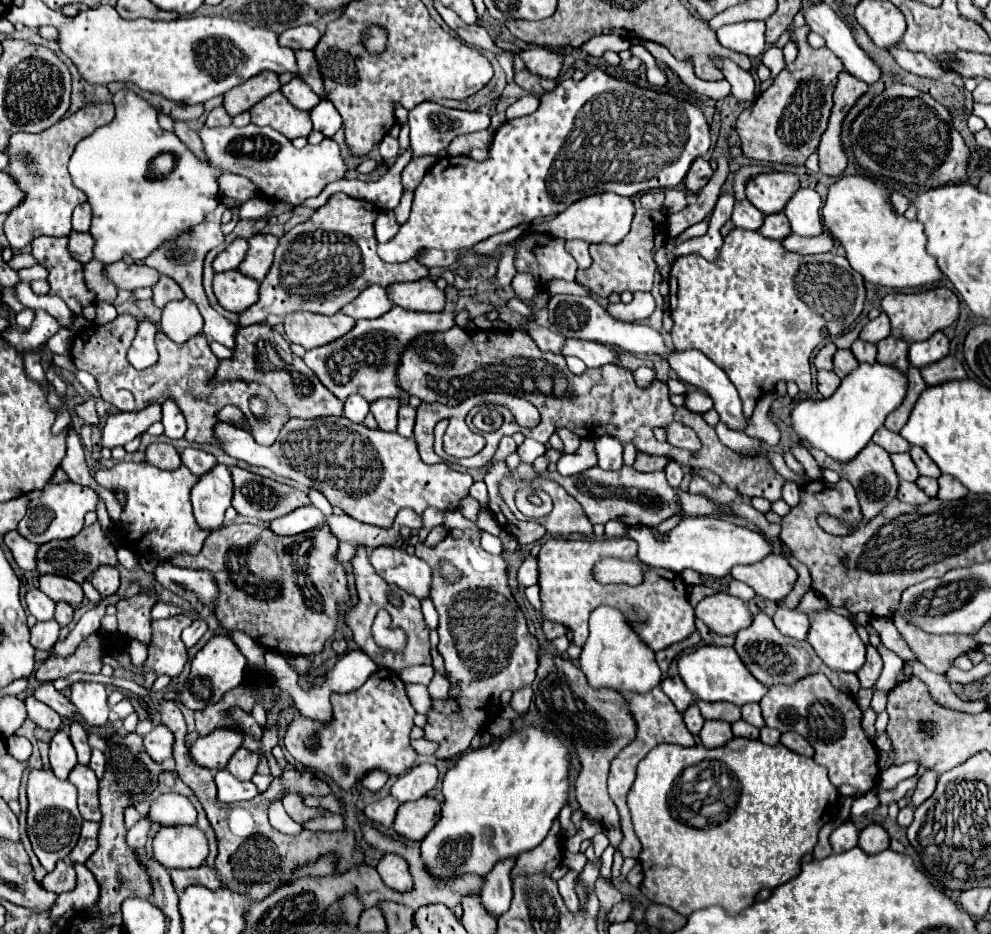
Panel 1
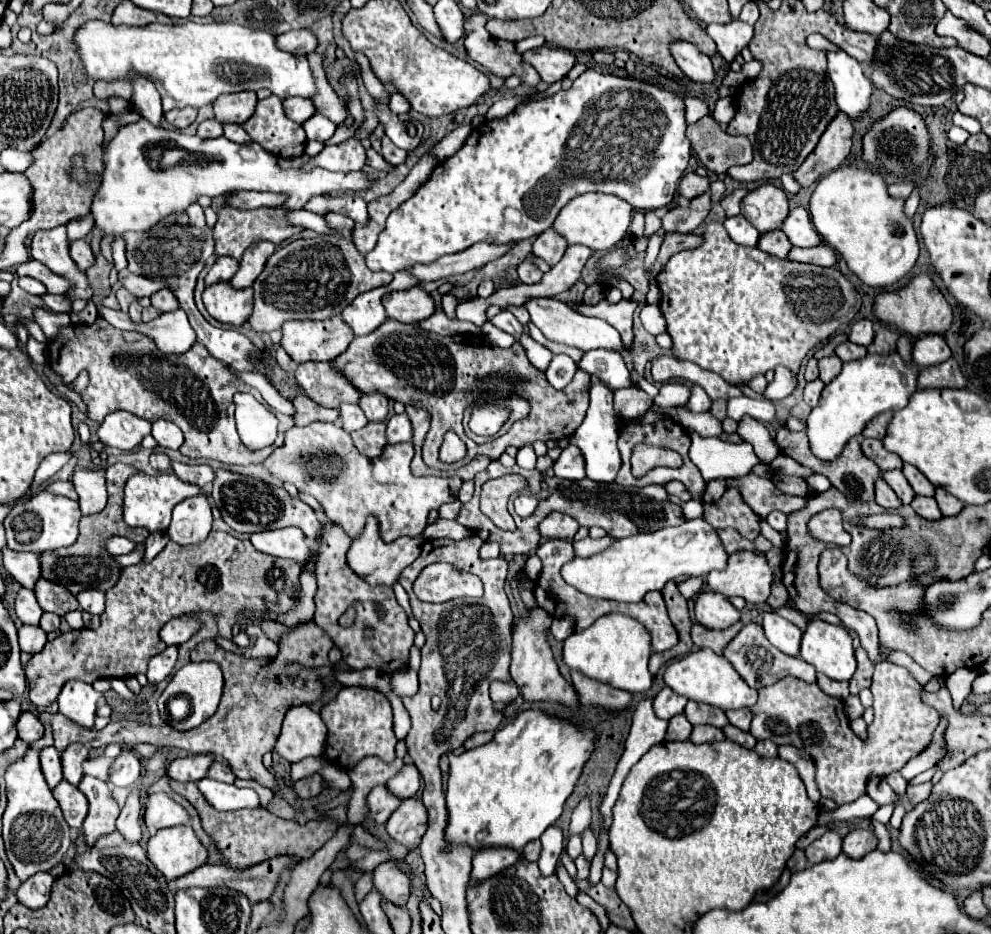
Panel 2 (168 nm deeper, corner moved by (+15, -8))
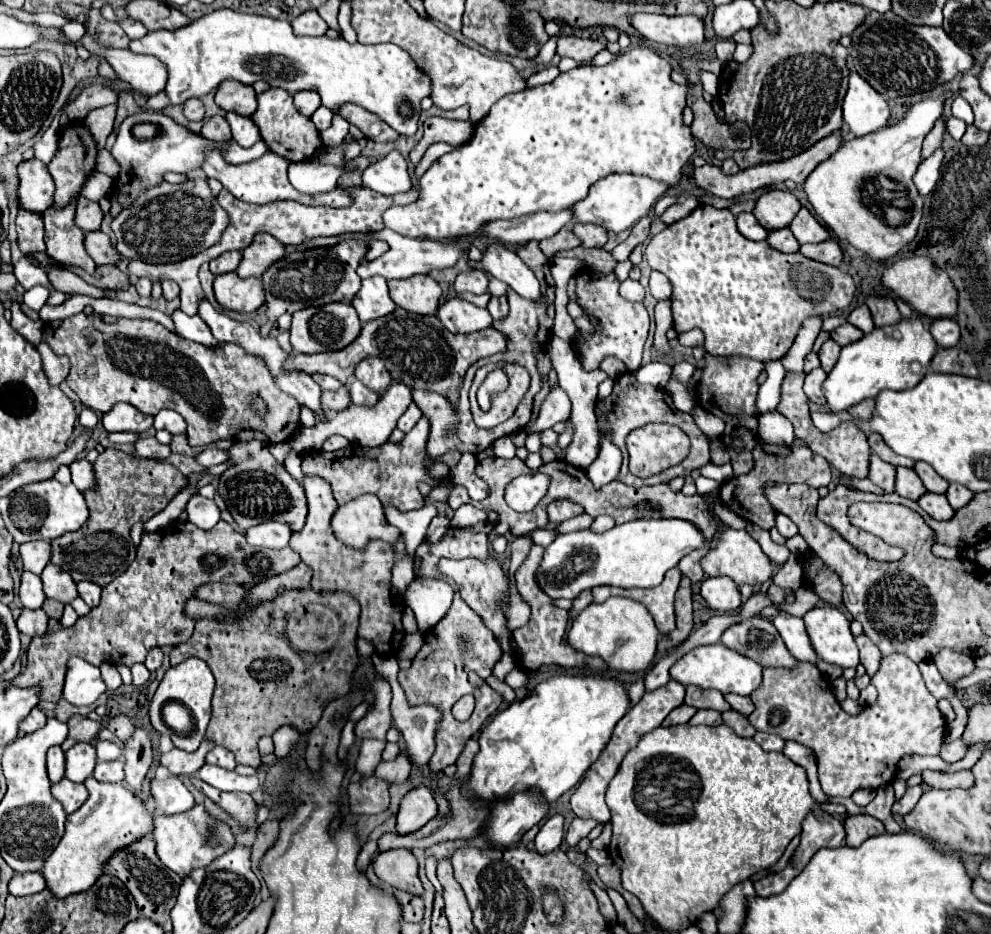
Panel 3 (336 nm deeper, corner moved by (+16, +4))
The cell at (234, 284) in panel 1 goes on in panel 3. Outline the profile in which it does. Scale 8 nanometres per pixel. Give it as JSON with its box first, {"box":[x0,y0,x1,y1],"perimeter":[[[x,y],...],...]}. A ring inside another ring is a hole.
{"box":[214,273,264,311],"perimeter":[[[222,273],[214,281],[214,293],[224,309],[256,311],[264,305],[264,285],[260,277],[242,279],[236,273]]]}

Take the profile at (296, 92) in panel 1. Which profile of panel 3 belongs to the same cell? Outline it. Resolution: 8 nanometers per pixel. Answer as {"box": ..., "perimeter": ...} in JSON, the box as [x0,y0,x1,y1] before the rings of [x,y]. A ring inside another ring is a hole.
{"box":[294,91,320,117],"perimeter":[[[308,91],[296,93],[294,95],[294,105],[302,115],[312,117],[312,113],[320,107],[320,95],[318,93],[308,93]]]}

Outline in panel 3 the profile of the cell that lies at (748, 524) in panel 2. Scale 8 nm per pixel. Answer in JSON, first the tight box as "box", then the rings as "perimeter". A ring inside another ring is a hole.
{"box":[720,445,832,529],"perimeter":[[[758,445],[754,449],[754,469],[746,475],[740,475],[736,479],[730,479],[722,485],[720,497],[722,501],[732,509],[740,511],[740,517],[746,521],[756,523],[762,529],[772,529],[776,525],[776,511],[770,505],[770,501],[764,497],[764,487],[772,483],[806,483],[814,489],[826,487],[832,481],[832,467],[828,461],[816,453],[812,453],[808,447],[802,445]]]}

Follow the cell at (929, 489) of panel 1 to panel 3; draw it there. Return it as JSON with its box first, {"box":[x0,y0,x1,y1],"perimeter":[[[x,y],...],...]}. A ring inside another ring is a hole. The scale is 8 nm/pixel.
{"box":[918,493,954,521],"perimeter":[[[926,493],[920,497],[918,505],[936,521],[948,521],[954,517],[954,509],[948,505],[946,495],[936,495],[936,493]]]}

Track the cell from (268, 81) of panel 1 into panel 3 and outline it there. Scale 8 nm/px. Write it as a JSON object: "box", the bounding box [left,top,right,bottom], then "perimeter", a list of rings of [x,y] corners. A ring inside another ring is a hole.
{"box":[216,81,256,117],"perimeter":[[[224,81],[224,85],[220,85],[216,91],[216,105],[224,111],[234,111],[242,117],[252,117],[256,111],[256,93],[250,85],[240,85],[238,81]]]}

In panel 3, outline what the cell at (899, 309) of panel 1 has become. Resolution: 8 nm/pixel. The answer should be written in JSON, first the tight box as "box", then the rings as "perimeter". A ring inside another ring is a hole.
{"box":[882,257,958,319],"perimeter":[[[904,257],[892,263],[884,277],[882,283],[900,299],[904,299],[910,307],[914,307],[918,313],[924,313],[932,319],[940,317],[954,317],[958,309],[958,291],[950,279],[950,275],[934,265],[930,257]]]}

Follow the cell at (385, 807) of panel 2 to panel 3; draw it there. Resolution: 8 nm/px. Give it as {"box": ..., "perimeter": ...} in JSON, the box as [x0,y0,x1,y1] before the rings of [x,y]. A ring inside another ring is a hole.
{"box":[376,753,412,783],"perimeter":[[[400,753],[392,761],[380,761],[380,765],[376,767],[376,775],[384,777],[386,781],[392,781],[392,783],[402,783],[408,779],[410,769],[412,769],[410,757],[406,753]]]}

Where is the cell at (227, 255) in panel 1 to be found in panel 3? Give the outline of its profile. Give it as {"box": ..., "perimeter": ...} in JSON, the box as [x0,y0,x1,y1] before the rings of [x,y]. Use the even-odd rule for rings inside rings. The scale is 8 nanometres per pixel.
{"box":[210,251,242,275],"perimeter":[[[226,251],[220,257],[216,257],[216,259],[210,261],[210,271],[214,275],[222,275],[222,273],[236,271],[240,259],[242,259],[242,251]]]}

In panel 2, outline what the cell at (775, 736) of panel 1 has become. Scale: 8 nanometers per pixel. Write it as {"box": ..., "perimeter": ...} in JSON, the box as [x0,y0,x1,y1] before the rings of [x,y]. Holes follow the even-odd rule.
{"box":[755,739,777,757],"perimeter":[[[769,739],[757,741],[755,751],[757,751],[757,755],[761,755],[761,757],[777,757],[777,745],[775,745],[773,741],[769,741]]]}

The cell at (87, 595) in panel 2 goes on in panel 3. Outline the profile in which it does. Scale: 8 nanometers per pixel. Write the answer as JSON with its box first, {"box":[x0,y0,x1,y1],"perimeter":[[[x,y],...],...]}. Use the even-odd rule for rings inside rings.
{"box":[78,581,102,607],"perimeter":[[[82,581],[82,583],[78,583],[78,593],[80,593],[80,597],[86,601],[88,607],[96,607],[96,605],[100,603],[100,593],[102,593],[102,589],[100,589],[96,583]]]}

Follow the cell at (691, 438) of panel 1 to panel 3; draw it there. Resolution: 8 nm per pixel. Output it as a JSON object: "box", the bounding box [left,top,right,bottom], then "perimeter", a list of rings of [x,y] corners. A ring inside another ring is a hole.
{"box":[596,371,710,487],"perimeter":[[[626,371],[622,377],[616,379],[614,383],[614,391],[612,391],[612,401],[608,401],[604,407],[602,403],[596,405],[596,417],[600,419],[600,429],[606,429],[614,441],[614,445],[622,451],[622,467],[620,467],[620,475],[618,479],[626,485],[634,485],[634,487],[642,487],[642,485],[656,485],[656,483],[668,483],[670,479],[682,475],[690,475],[694,469],[700,469],[702,465],[706,465],[710,461],[710,449],[708,449],[708,439],[706,435],[696,427],[694,419],[688,415],[688,413],[680,413],[676,409],[672,409],[672,403],[670,403],[670,397],[664,393],[664,389],[658,389],[658,387],[652,387],[652,385],[640,385],[636,381],[636,375],[632,371]],[[606,419],[606,421],[604,421]],[[648,423],[669,423],[670,425],[678,425],[692,441],[692,447],[690,447],[690,453],[684,461],[680,461],[678,465],[666,469],[664,473],[660,475],[666,475],[664,479],[660,479],[660,475],[652,475],[648,479],[640,479],[640,477],[634,477],[628,469],[629,454],[624,445],[624,439],[628,437],[630,431],[638,429],[638,427],[644,427]]]}

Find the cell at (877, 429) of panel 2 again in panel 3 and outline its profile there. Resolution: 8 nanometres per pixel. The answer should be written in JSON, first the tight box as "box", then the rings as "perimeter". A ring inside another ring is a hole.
{"box":[848,399,874,421],"perimeter":[[[864,399],[848,409],[848,413],[858,421],[868,421],[868,417],[872,417],[872,411],[874,411],[874,399]]]}

